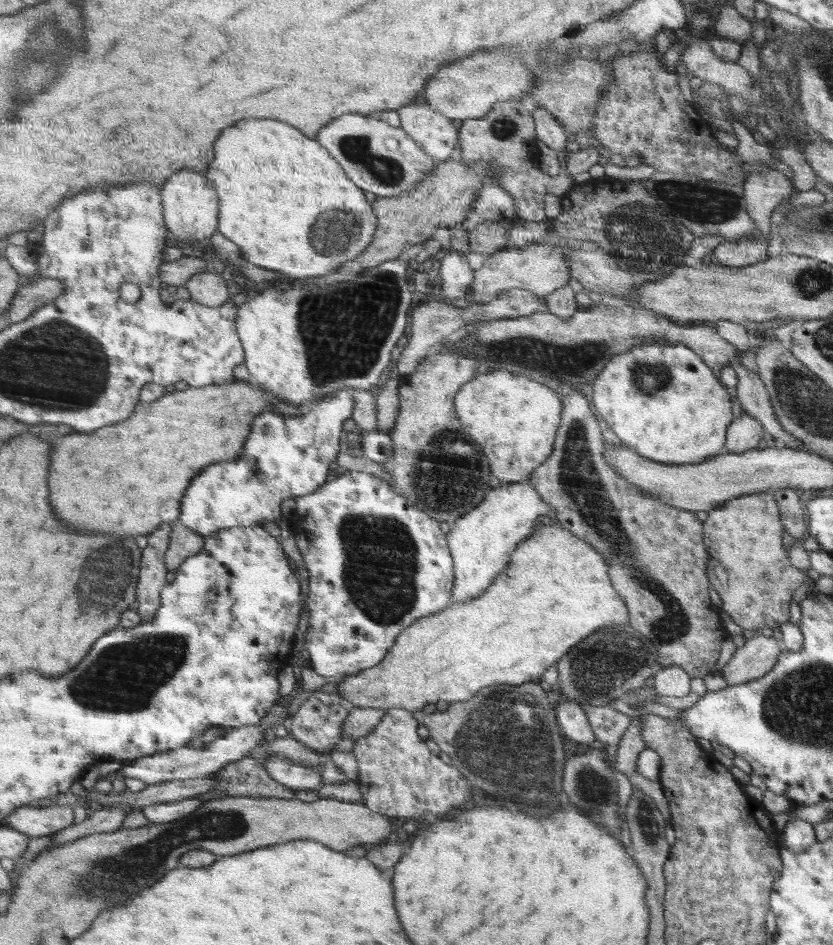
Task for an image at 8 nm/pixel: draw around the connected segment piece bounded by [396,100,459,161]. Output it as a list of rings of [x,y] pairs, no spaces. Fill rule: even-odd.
[[[419,100],[396,110],[401,122],[400,128],[433,159],[444,161],[456,148],[459,134],[452,119],[438,113],[432,106]]]

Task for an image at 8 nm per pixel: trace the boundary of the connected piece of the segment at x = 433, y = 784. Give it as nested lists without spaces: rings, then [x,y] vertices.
[[[388,708],[382,720],[370,732],[370,734],[359,738],[353,743],[353,755],[357,760],[357,772],[359,772],[356,783],[359,786],[363,804],[367,805],[373,812],[377,812],[392,818],[394,822],[406,821],[410,818],[418,819],[421,816],[437,820],[454,808],[466,805],[472,796],[472,790],[468,786],[467,780],[463,773],[454,766],[444,764],[438,755],[434,756],[424,740],[416,734],[415,717],[408,709],[390,709]]]

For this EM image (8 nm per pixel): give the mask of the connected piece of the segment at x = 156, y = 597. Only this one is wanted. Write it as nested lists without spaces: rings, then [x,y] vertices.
[[[164,524],[159,531],[154,531],[148,536],[148,546],[143,550],[143,567],[141,568],[141,581],[139,585],[139,612],[144,621],[154,620],[159,610],[163,607],[163,591],[169,586],[167,554],[171,547],[173,524]]]

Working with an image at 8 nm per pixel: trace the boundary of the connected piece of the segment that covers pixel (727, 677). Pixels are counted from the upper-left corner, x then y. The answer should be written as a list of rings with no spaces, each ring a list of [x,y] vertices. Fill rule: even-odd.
[[[771,633],[756,634],[736,649],[719,674],[728,687],[744,684],[764,676],[776,664],[781,652],[782,648]]]

